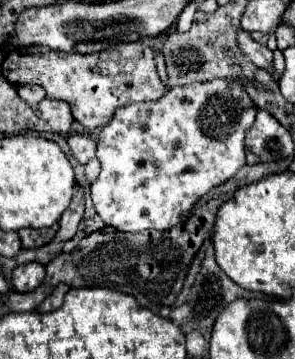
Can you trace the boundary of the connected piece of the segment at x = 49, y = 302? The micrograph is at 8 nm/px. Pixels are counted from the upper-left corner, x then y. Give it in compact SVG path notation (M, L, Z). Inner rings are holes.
M58 284L56 288L54 288L54 292L38 306L38 310L40 312L50 312L50 310L56 310L60 304L62 304L62 300L64 300L64 294L68 292L68 286L66 284Z

